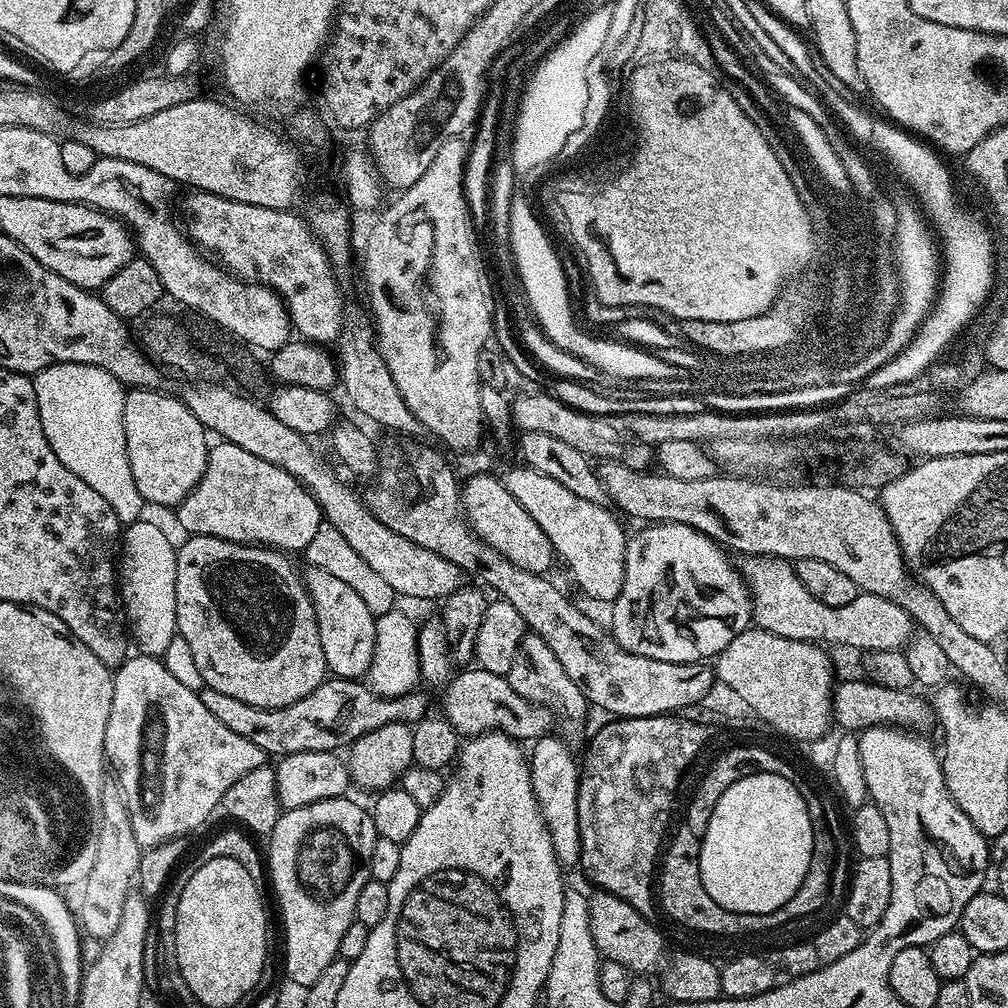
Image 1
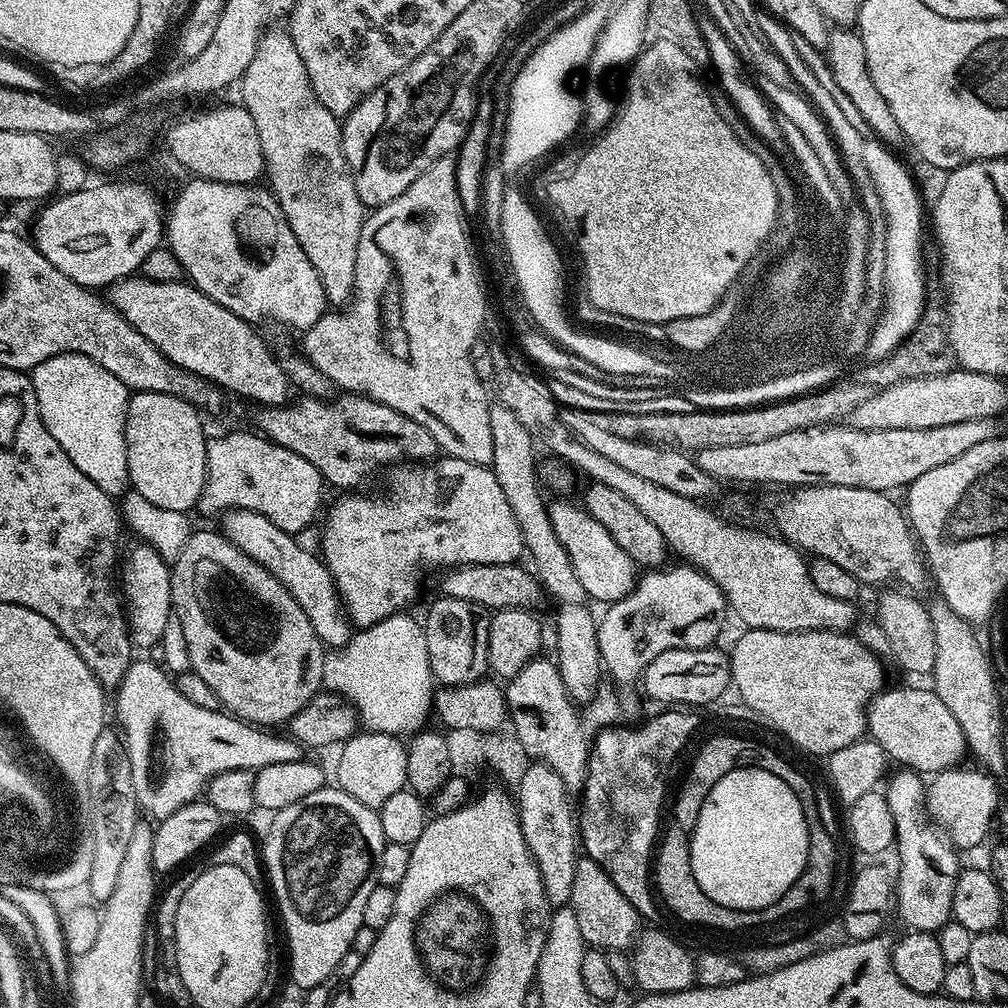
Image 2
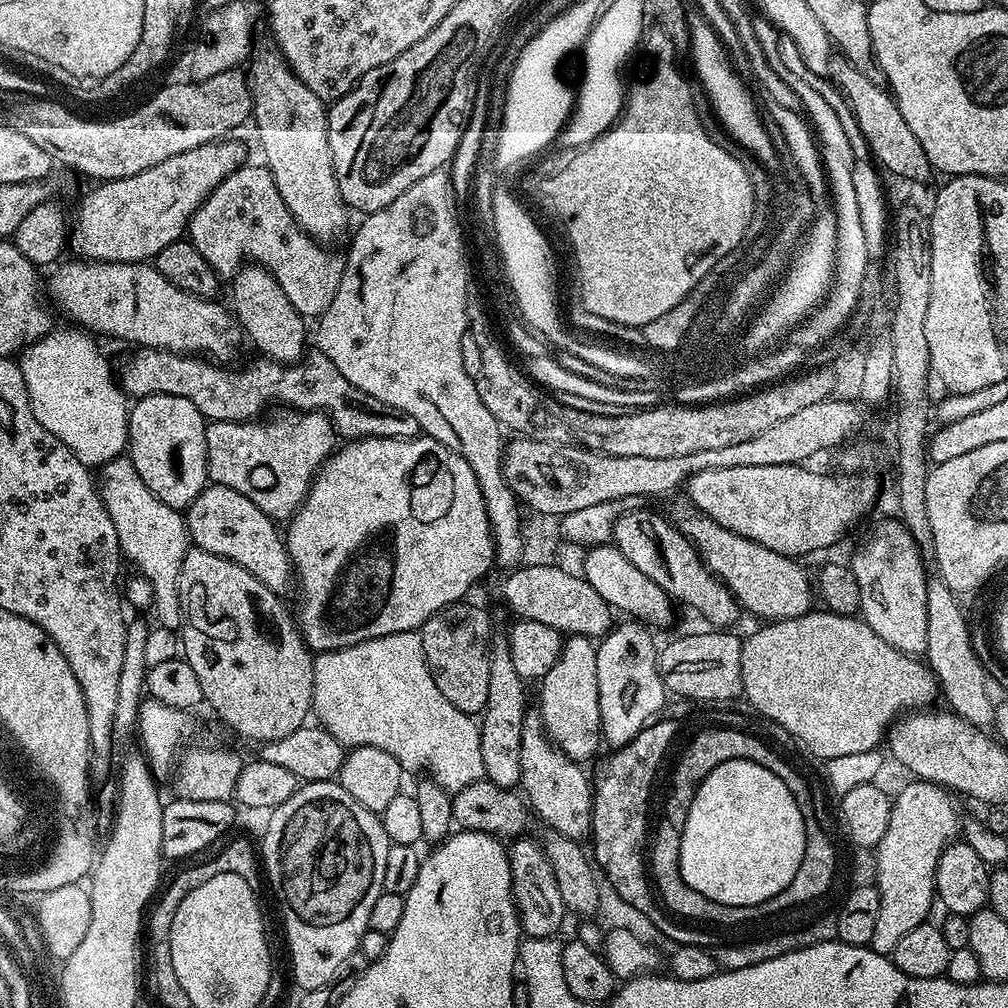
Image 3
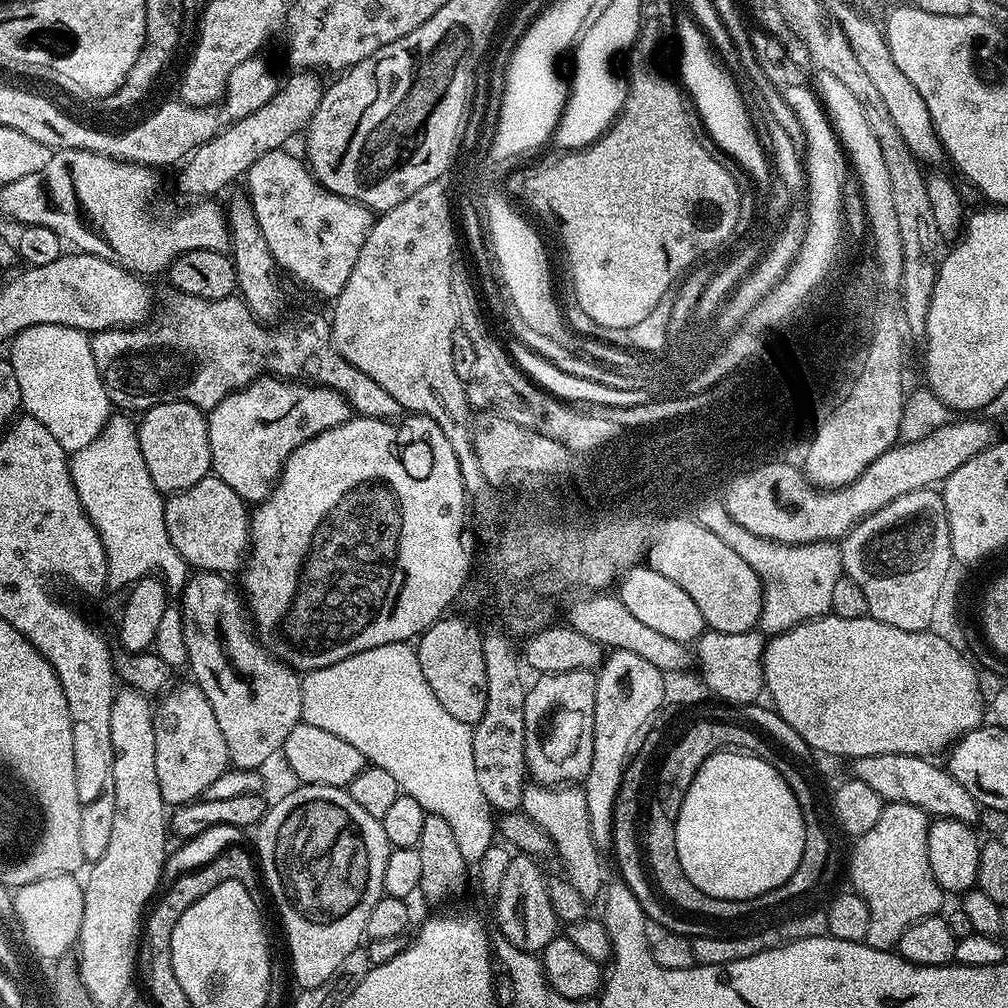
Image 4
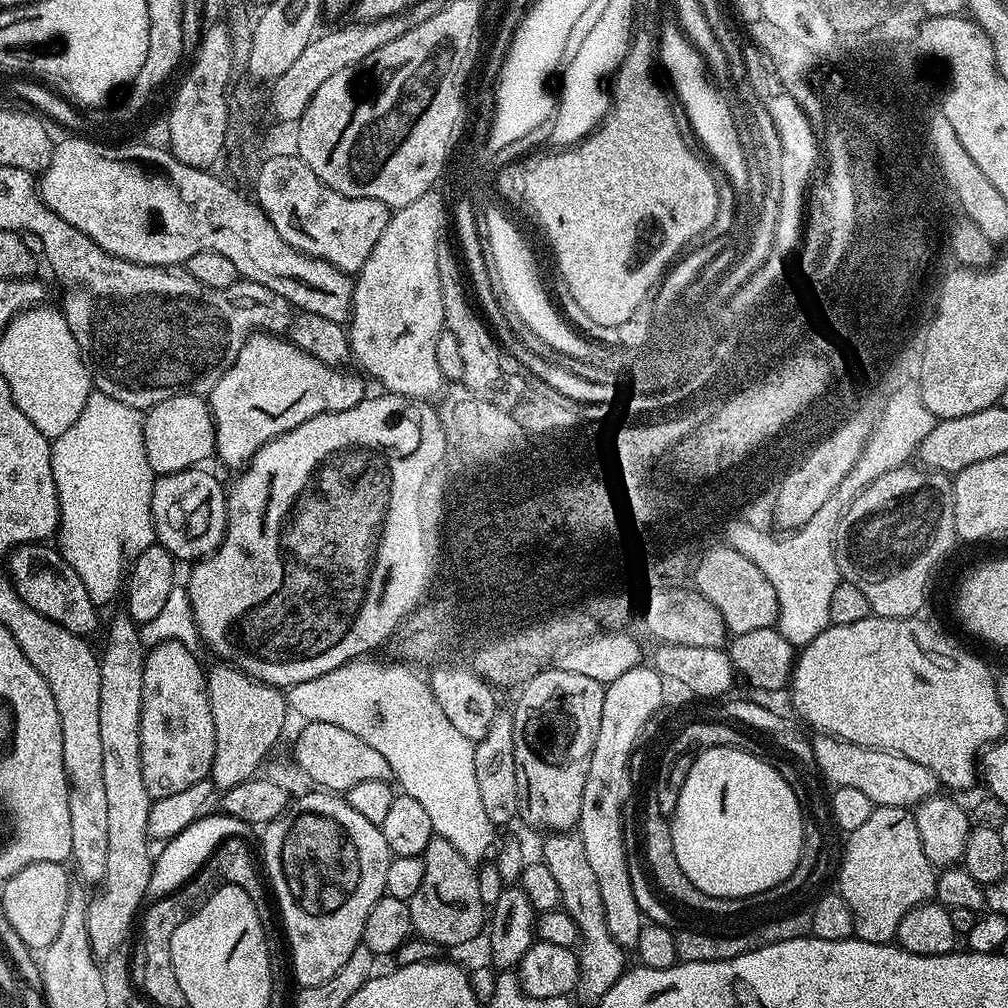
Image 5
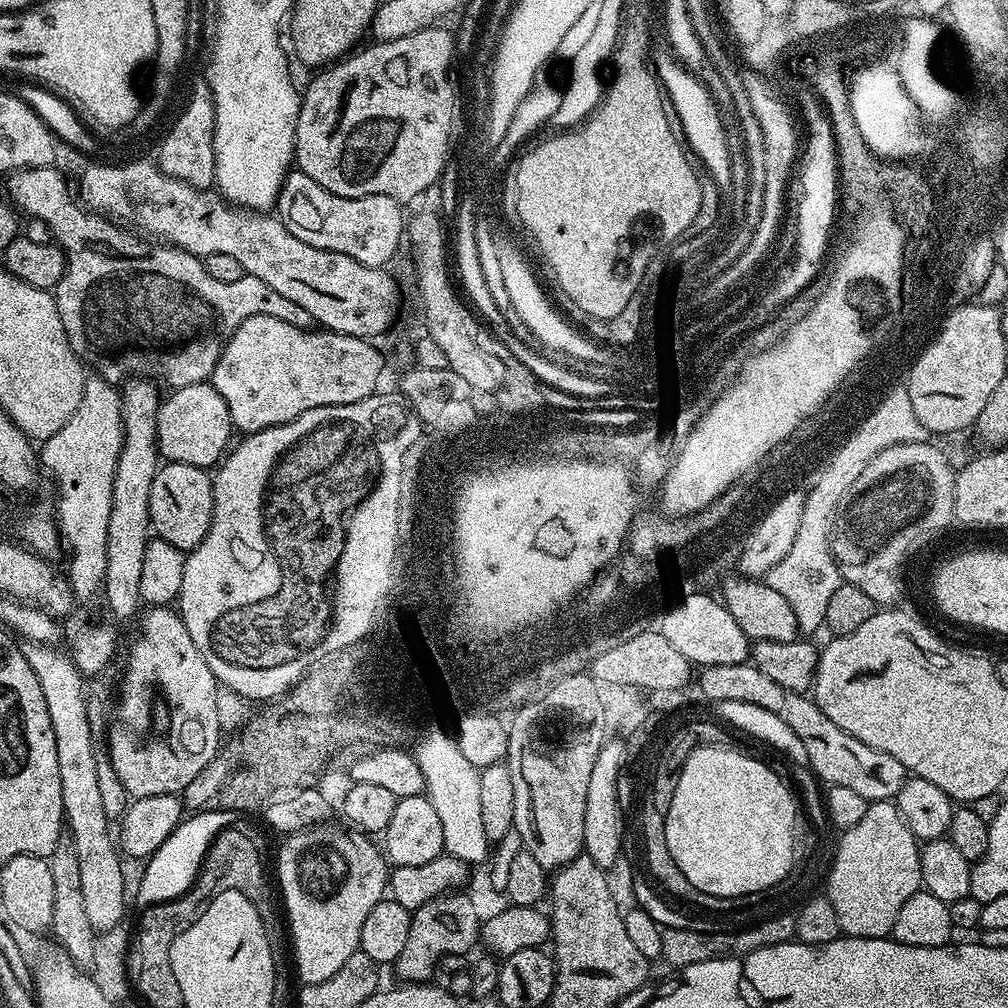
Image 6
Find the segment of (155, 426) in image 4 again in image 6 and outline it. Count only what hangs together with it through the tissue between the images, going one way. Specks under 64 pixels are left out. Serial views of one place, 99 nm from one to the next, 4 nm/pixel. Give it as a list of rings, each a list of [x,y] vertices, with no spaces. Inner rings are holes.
[[[205,382],[177,388],[169,396],[172,397],[169,400],[167,397],[161,403],[156,419],[156,446],[159,455],[174,464],[189,464],[205,470],[219,465],[229,451],[228,439],[234,436],[230,410],[222,394],[218,394],[211,383]]]

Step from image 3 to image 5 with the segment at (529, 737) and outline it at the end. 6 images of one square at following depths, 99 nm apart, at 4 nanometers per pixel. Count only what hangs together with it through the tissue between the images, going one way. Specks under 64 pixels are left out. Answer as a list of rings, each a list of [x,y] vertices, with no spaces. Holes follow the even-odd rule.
[[[571,831],[545,835],[543,864],[550,868],[561,891],[560,903],[563,911],[574,918],[580,931],[578,955],[580,957],[579,995],[584,995],[592,1002],[598,1002],[618,982],[618,978],[626,970],[624,956],[626,949],[610,934],[610,926],[606,926],[606,910],[602,904],[602,893],[598,890],[598,878],[586,859],[586,850],[582,846],[579,835]]]

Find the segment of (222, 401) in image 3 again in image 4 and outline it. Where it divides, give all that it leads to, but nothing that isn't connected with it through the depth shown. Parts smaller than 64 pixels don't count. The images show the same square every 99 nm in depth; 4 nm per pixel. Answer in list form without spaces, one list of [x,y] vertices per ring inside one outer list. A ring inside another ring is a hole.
[[[173,291],[171,295],[165,298],[161,308],[159,305],[160,320],[153,319],[143,326],[107,328],[91,333],[94,366],[98,366],[98,374],[106,386],[109,401],[115,407],[116,404],[120,407],[117,409],[147,410],[162,402],[185,400],[195,408],[211,410],[218,406],[218,402],[222,402],[222,398],[246,387],[251,380],[269,375],[333,388],[338,394],[342,394],[342,398],[346,398],[357,416],[394,420],[401,415],[400,404],[394,402],[394,398],[390,398],[390,394],[386,394],[386,390],[382,390],[382,386],[378,386],[374,378],[366,378],[362,370],[350,366],[350,362],[342,358],[332,341],[332,326],[325,313],[323,316],[320,312],[296,312],[285,324],[270,328],[274,326],[258,320],[239,295],[217,300],[187,296],[178,291]]]

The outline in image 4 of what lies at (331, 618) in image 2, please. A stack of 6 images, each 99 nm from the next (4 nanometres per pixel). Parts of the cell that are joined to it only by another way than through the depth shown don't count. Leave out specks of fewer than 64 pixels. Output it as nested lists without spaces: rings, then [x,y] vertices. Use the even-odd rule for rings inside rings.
[[[216,475],[203,476],[194,486],[171,493],[164,501],[164,514],[166,534],[189,569],[232,574],[245,563],[250,548],[250,508]]]

